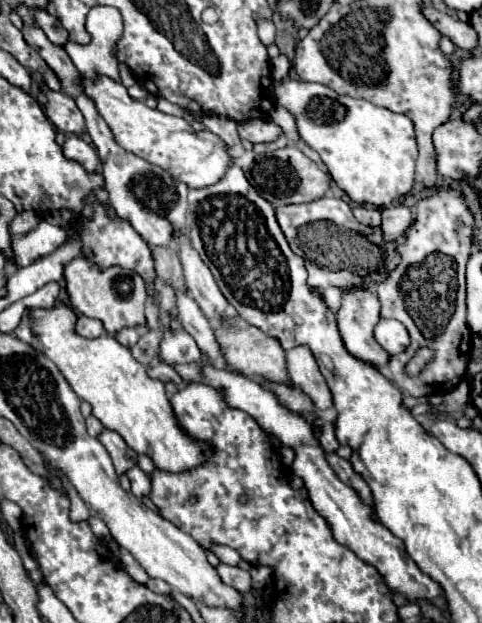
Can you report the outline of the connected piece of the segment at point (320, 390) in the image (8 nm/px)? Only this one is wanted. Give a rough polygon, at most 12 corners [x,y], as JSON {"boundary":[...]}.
{"boundary":[[301,345],[287,351],[291,383],[319,411],[333,407],[331,389]]}

